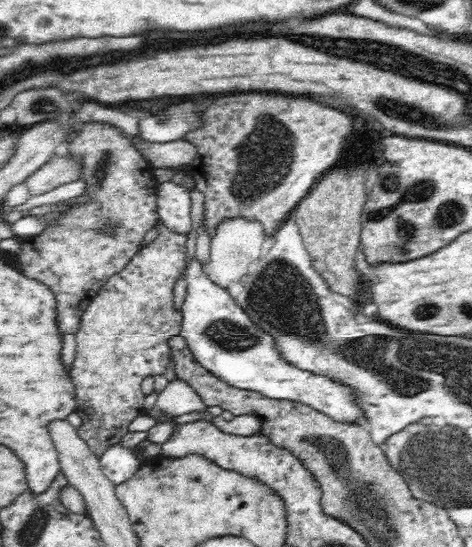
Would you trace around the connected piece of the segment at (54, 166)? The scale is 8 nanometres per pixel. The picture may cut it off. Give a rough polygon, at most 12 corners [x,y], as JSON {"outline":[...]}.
{"outline":[[66,153],[28,177],[30,197],[78,181],[82,165]]}

